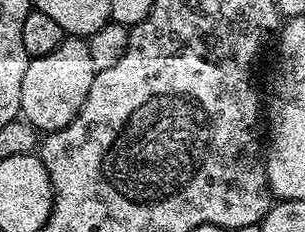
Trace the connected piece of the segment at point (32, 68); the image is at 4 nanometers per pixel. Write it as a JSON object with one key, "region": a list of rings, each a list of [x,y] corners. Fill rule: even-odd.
{"region":[[[65,39],[57,51],[30,58],[25,79],[21,79],[22,120],[44,134],[55,133],[73,123],[93,87],[96,72],[93,55],[89,55],[89,47],[83,39]]]}

